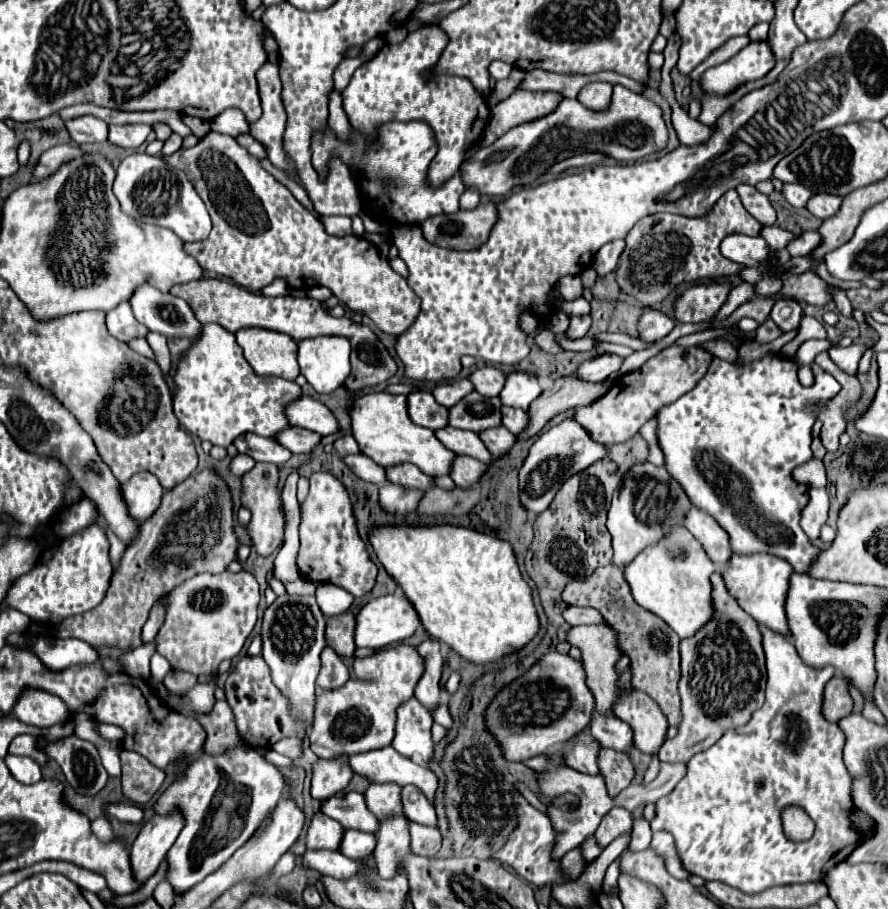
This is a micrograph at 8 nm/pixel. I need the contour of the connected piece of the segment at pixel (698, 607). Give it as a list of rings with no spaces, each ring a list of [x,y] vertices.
[[[674,525],[654,545],[642,549],[622,569],[634,601],[654,615],[662,617],[682,639],[694,635],[712,617],[710,573],[714,571],[716,567],[706,557],[702,545],[698,545],[694,535],[680,525]]]

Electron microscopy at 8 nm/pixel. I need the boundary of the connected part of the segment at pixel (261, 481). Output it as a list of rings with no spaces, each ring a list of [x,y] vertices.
[[[256,463],[252,473],[244,475],[242,505],[252,511],[252,521],[248,523],[248,531],[256,551],[264,557],[274,553],[284,541],[284,513],[282,513],[282,499],[276,491],[276,483],[278,483],[278,467],[270,463]]]

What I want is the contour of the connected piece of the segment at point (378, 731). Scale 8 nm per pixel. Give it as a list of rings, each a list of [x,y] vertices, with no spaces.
[[[404,643],[356,659],[354,677],[342,689],[330,693],[318,689],[310,749],[322,759],[334,759],[390,745],[394,739],[394,707],[398,707],[398,701],[414,695],[418,677],[422,677],[422,657],[418,657],[414,647]]]

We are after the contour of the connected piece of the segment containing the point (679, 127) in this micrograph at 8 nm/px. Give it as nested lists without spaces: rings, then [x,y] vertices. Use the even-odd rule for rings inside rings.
[[[662,85],[662,95],[670,101],[670,107],[672,107],[672,125],[676,129],[676,135],[680,139],[682,145],[698,145],[698,143],[704,143],[710,135],[712,135],[712,127],[706,127],[702,125],[700,121],[692,119],[674,99],[672,99],[672,91]]]

